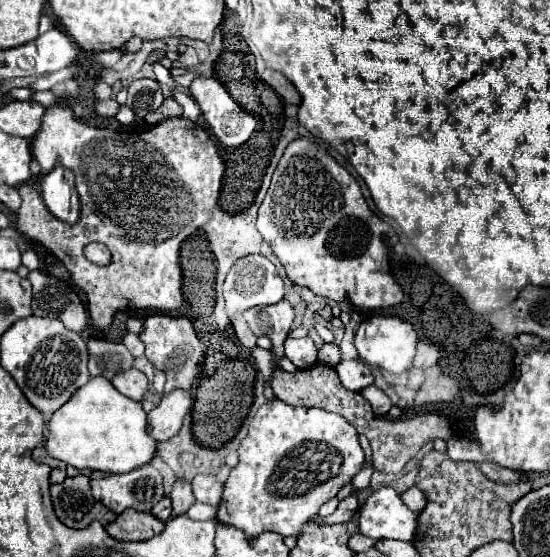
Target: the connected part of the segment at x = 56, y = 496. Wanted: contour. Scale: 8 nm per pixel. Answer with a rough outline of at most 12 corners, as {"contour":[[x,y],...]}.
{"contour":[[77,475],[51,485],[55,515],[83,529],[93,519],[115,521],[89,495],[89,479]]}

